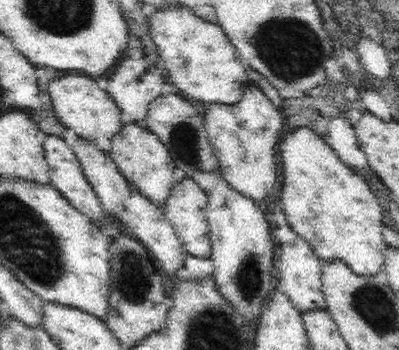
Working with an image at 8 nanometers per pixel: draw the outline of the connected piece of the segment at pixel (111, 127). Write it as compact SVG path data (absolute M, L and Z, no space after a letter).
M66 76L50 82L51 101L58 122L74 132L78 140L93 146L102 155L110 155L112 142L122 130L124 122L120 109L112 102L106 91L100 90L88 76Z

